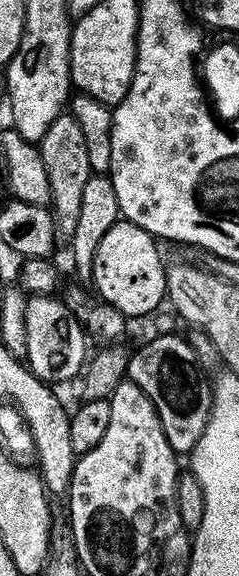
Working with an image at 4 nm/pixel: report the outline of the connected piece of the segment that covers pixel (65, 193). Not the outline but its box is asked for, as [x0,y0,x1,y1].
[39,111,93,239]

